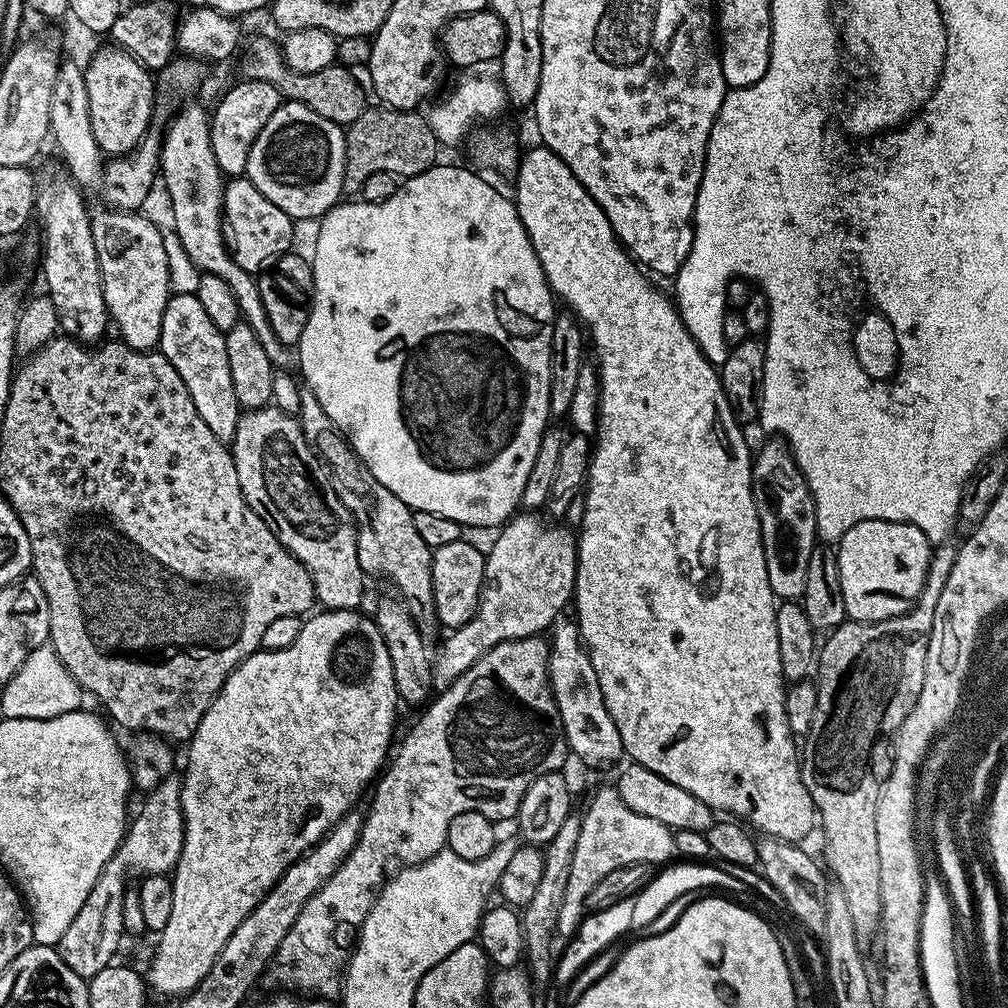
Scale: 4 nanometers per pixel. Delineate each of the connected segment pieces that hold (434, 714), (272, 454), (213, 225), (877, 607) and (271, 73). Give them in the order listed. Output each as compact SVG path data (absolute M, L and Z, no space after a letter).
M543 635L527 636L517 640L503 640L498 646L491 648L489 652L484 652L482 658L478 658L478 662L474 662L470 666L470 670L466 670L454 683L443 689L421 711L425 712L421 714L420 721L405 734L404 741L400 744L400 749L398 749L398 744L390 763L383 769L379 779L375 781L374 791L371 793L371 796L373 795L372 805L366 808L364 825L354 850L350 850L350 854L342 862L342 866L338 866L338 870L334 870L331 878L312 895L310 902L306 902L306 906L302 906L302 914L298 914L294 926L290 926L286 938L282 938L282 946L278 946L274 963L270 968L270 976L272 972L273 978L284 987L281 989L303 994L308 998L335 1001L341 995L344 986L344 971L348 969L348 959L352 955L352 949L358 939L360 928L364 925L365 918L370 914L377 896L380 895L380 889L386 883L384 871L388 868L388 860L397 860L397 865L400 866L421 864L430 858L434 858L434 854L445 851L448 843L448 831L450 830L450 818L454 818L454 814L466 814L466 810L474 810L475 812L486 814L486 818L490 818L493 822L508 820L511 816L513 819L520 811L520 803L530 786L530 782L534 782L534 778L538 778L542 774L559 772L565 767L563 765L564 759L569 758L570 751L567 738L564 736L563 723L560 721L559 707L552 695L552 684L548 678L548 656L549 641Z
M275 406L241 411L236 433L230 441L230 464L238 474L238 486L254 514L270 526L278 542L282 542L312 575L317 601L328 610L359 609L364 600L366 574L358 562L356 521L338 498L332 477L314 451L312 441L306 438L299 419Z
M200 104L186 105L169 122L168 129L163 129L158 172L162 177L162 184L164 180L165 186L168 187L168 200L172 203L172 220L176 223L173 224L174 230L178 234L178 238L182 238L182 246L185 247L186 254L190 254L190 262L194 262L194 266L198 266L201 273L218 274L218 278L224 279L226 286L230 286L230 290L234 290L234 298L240 307L243 323L248 324L254 330L254 334L258 334L258 342L262 342L272 365L277 369L284 370L289 367L289 345L281 342L278 334L274 334L274 326L270 326L270 322L266 318L266 306L262 306L262 294L257 277L251 272L242 270L242 266L238 266L238 262L228 247L224 231L224 185L226 177L218 166L218 158L214 158L214 146L210 142L211 133L209 109L207 107L204 109Z
M863 520L842 534L835 550L847 619L864 620L869 624L902 616L912 609L928 580L934 548L928 543L926 534L913 524Z
M258 36L249 43L247 41L241 54L240 74L243 79L270 82L285 99L301 101L303 105L310 106L314 114L330 118L330 122L347 126L364 113L364 88L356 81L355 74L348 68L340 68L339 63L331 64L326 70L314 70L314 74L290 70L279 43L266 36Z

